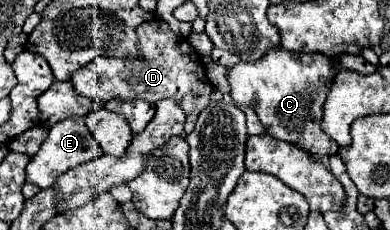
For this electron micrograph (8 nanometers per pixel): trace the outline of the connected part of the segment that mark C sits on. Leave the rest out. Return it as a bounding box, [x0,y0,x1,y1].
[227,47,339,157]

